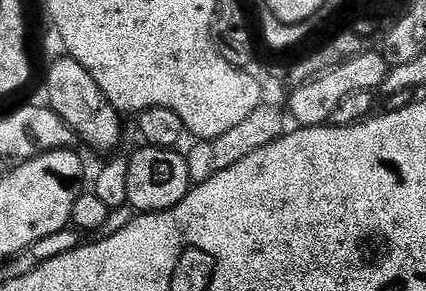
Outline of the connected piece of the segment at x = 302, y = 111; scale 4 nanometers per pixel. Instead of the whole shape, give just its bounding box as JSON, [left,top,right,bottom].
[288,50,389,128]

